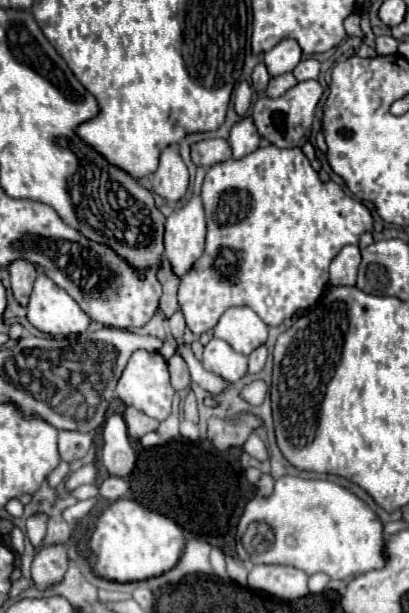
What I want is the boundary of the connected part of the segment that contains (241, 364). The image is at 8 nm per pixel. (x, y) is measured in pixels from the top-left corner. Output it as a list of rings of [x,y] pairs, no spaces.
[[[211,339],[205,345],[203,367],[215,375],[221,375],[229,383],[239,381],[247,373],[247,357],[239,355],[227,341]]]

